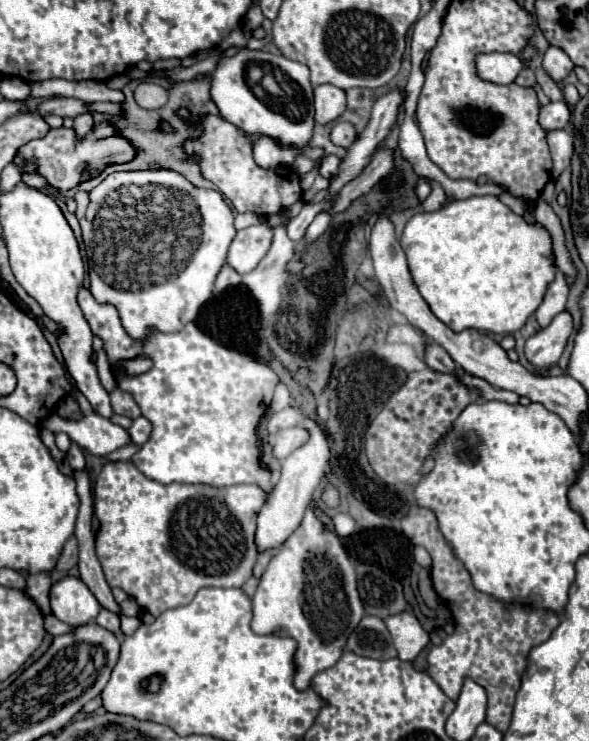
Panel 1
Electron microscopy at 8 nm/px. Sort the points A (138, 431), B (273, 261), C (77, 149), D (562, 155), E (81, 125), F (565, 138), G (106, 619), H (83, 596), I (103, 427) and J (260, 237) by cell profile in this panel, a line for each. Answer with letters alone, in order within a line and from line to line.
A
B
C
D F
E
G
H
I
J

